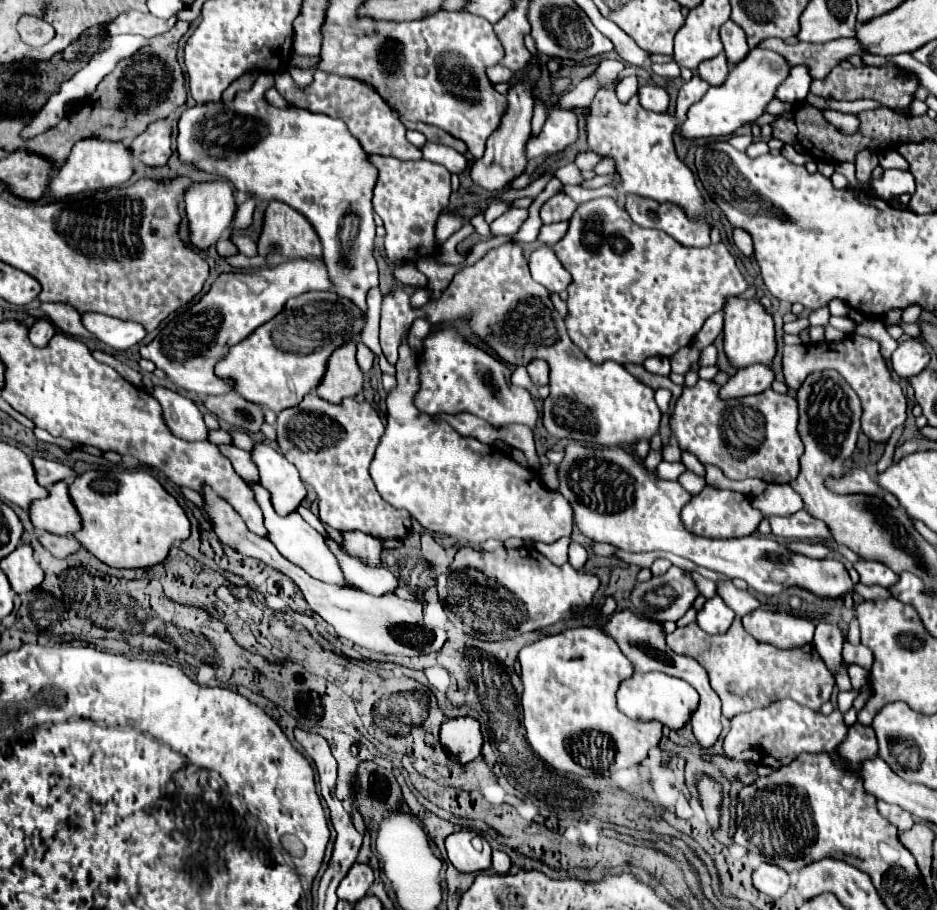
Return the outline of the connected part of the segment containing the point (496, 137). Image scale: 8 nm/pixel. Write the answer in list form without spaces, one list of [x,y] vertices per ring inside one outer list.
[[[517,83],[509,93],[507,93],[507,111],[501,119],[501,125],[497,131],[493,131],[487,139],[487,149],[481,159],[475,159],[471,165],[471,179],[479,187],[491,193],[503,191],[515,177],[525,173],[527,167],[527,151],[525,143],[529,141],[531,133],[531,115],[533,115],[533,99],[529,95],[529,83]]]

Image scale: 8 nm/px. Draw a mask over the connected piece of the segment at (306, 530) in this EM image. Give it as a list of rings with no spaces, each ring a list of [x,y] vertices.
[[[251,485],[253,491],[255,491],[255,497],[257,497],[257,503],[259,507],[263,509],[263,515],[265,515],[265,527],[269,529],[269,541],[273,541],[273,545],[277,547],[277,551],[289,559],[291,563],[299,565],[301,569],[305,569],[311,577],[319,579],[319,581],[325,581],[325,583],[333,583],[333,585],[341,585],[341,587],[353,587],[345,575],[341,573],[341,567],[337,563],[337,557],[333,555],[333,551],[327,547],[325,539],[313,529],[309,527],[303,517],[299,513],[291,513],[289,517],[281,517],[273,511],[271,507],[271,501],[269,501],[269,493],[261,487],[261,485]]]

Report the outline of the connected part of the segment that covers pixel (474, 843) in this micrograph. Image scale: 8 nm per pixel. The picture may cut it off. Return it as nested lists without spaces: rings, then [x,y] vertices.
[[[461,829],[457,833],[451,833],[445,839],[445,847],[451,865],[461,873],[477,873],[491,867],[491,847],[475,831]]]

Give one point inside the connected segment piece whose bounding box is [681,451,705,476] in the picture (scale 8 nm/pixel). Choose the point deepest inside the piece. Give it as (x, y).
(692, 463)

